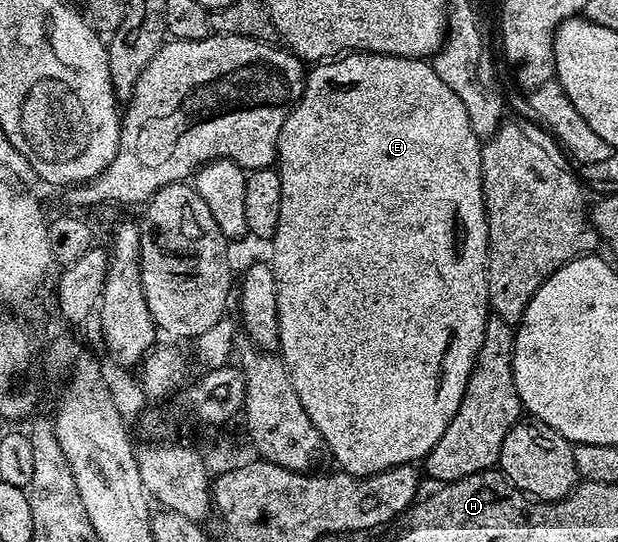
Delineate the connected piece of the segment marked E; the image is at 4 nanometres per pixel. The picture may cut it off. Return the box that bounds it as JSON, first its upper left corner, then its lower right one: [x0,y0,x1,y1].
[271,52,491,478]

